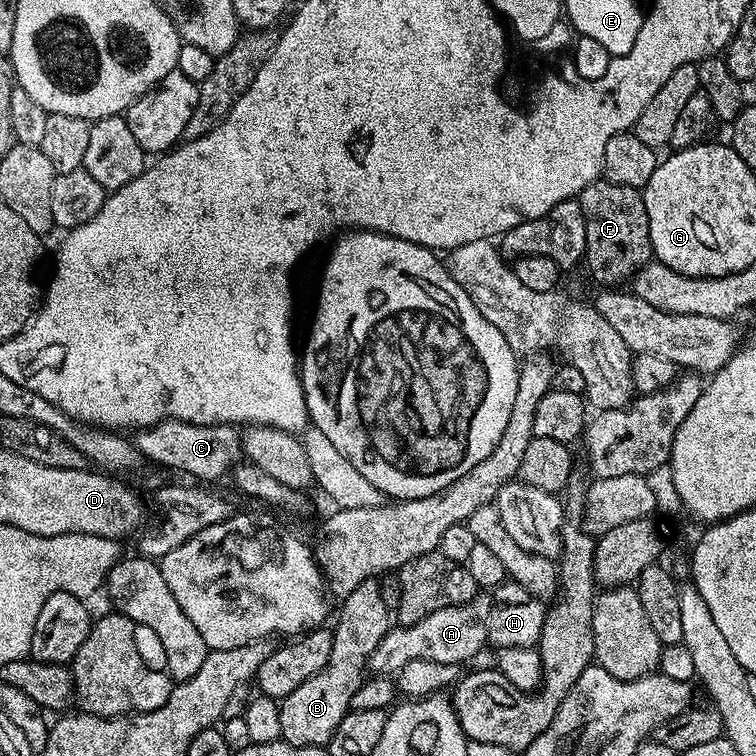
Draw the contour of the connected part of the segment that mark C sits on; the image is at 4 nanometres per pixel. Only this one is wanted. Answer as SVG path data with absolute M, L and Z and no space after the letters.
M164 420L153 428L139 429L134 443L147 461L161 464L156 465L161 469L173 468L176 472L185 472L196 482L212 482L208 480L227 477L242 460L242 436L230 424L187 424L181 420Z

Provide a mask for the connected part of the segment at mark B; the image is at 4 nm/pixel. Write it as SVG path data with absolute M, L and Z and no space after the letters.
M379 579L363 580L354 586L354 590L350 590L348 596L343 597L340 617L332 628L330 662L326 662L326 666L322 666L314 678L302 682L298 690L293 690L285 700L279 701L280 739L290 746L327 746L334 730L338 730L338 722L342 722L344 715L352 708L354 694L366 679L370 654L378 650L378 642L386 638L390 627L390 613L380 586Z

